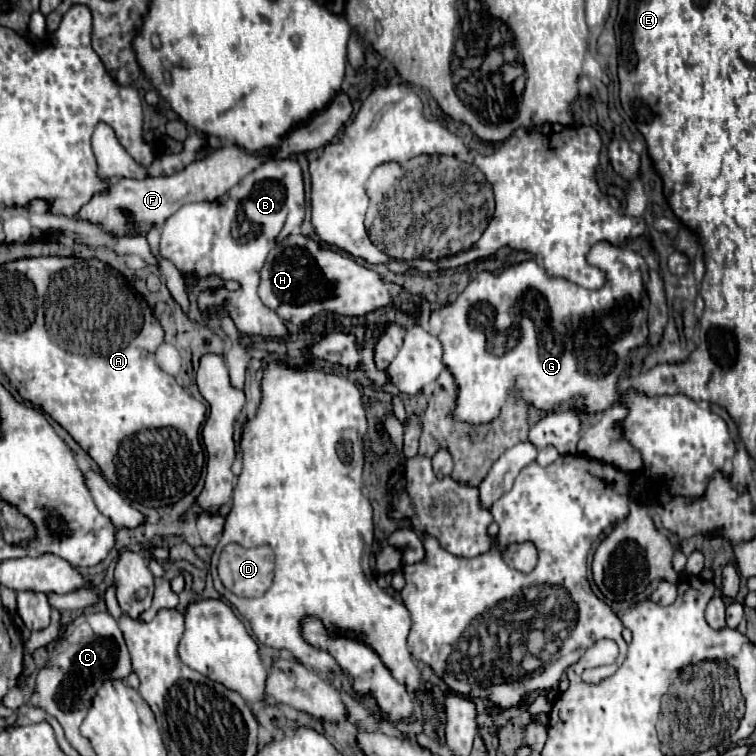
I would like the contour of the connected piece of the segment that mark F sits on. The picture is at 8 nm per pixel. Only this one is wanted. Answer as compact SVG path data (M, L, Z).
M224 145L222 149L212 151L212 155L206 155L204 159L198 159L190 165L186 165L182 171L170 175L170 177L148 177L148 179L114 179L110 181L106 191L100 191L94 195L80 211L78 219L86 221L94 227L100 227L102 231L110 235L146 235L152 227L160 229L162 223L176 213L186 203L198 203L198 201L216 201L224 193L228 193L244 175L248 175L252 169L256 169L266 157L248 155L246 151Z

